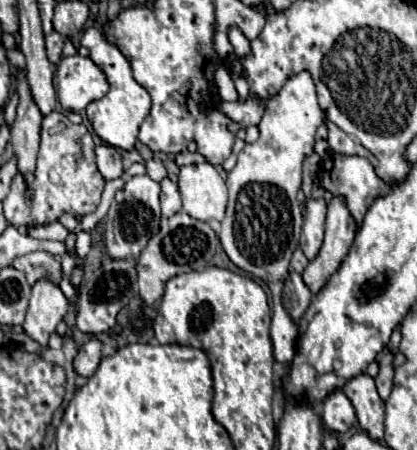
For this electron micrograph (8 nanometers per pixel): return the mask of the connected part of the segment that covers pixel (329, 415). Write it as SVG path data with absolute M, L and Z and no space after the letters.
M335 391L323 401L321 421L333 433L347 433L355 425L355 409L343 391Z

